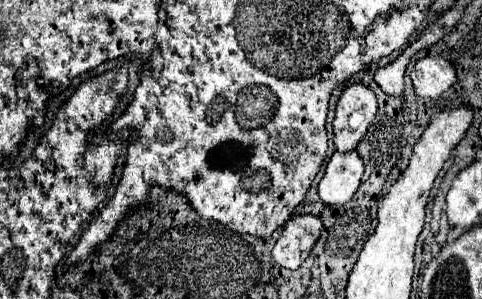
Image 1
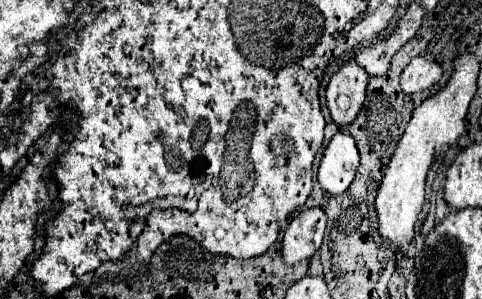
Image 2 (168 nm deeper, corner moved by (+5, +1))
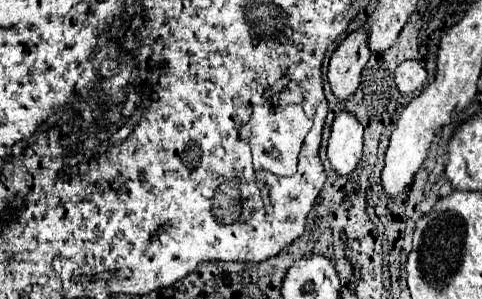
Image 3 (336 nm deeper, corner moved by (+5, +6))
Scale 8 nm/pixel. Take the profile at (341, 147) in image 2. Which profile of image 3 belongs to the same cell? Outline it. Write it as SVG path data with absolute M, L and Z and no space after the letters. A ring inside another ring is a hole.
M342 112L334 118L326 154L338 176L348 176L358 166L362 156L362 126L352 114Z

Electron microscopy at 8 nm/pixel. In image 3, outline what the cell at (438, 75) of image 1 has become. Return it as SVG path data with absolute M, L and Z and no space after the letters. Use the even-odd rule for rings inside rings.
M406 60L396 68L396 86L402 94L410 94L426 84L428 72L420 60Z

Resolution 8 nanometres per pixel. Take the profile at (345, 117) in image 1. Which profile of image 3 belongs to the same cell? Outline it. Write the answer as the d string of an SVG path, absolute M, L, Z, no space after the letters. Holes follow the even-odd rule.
M356 30L334 50L328 66L328 82L338 100L348 100L360 86L360 74L368 64L370 50L364 42L368 34Z

